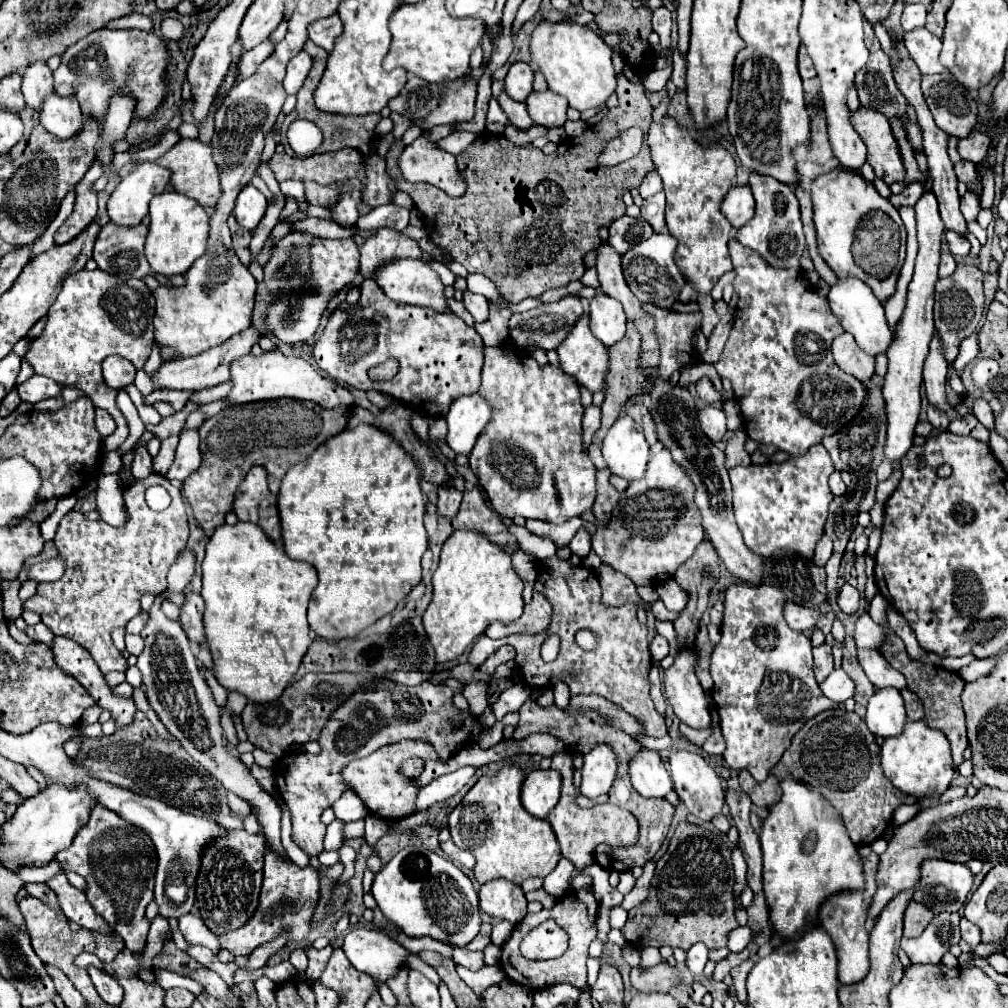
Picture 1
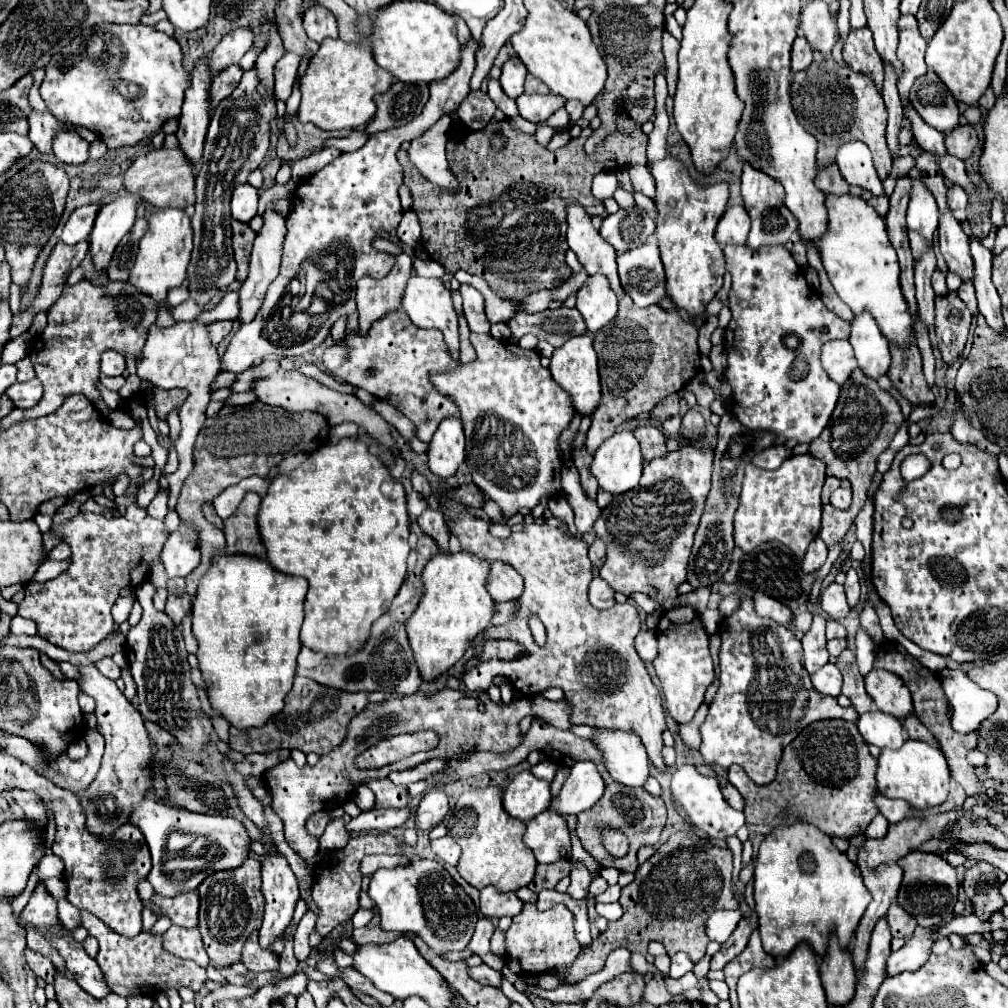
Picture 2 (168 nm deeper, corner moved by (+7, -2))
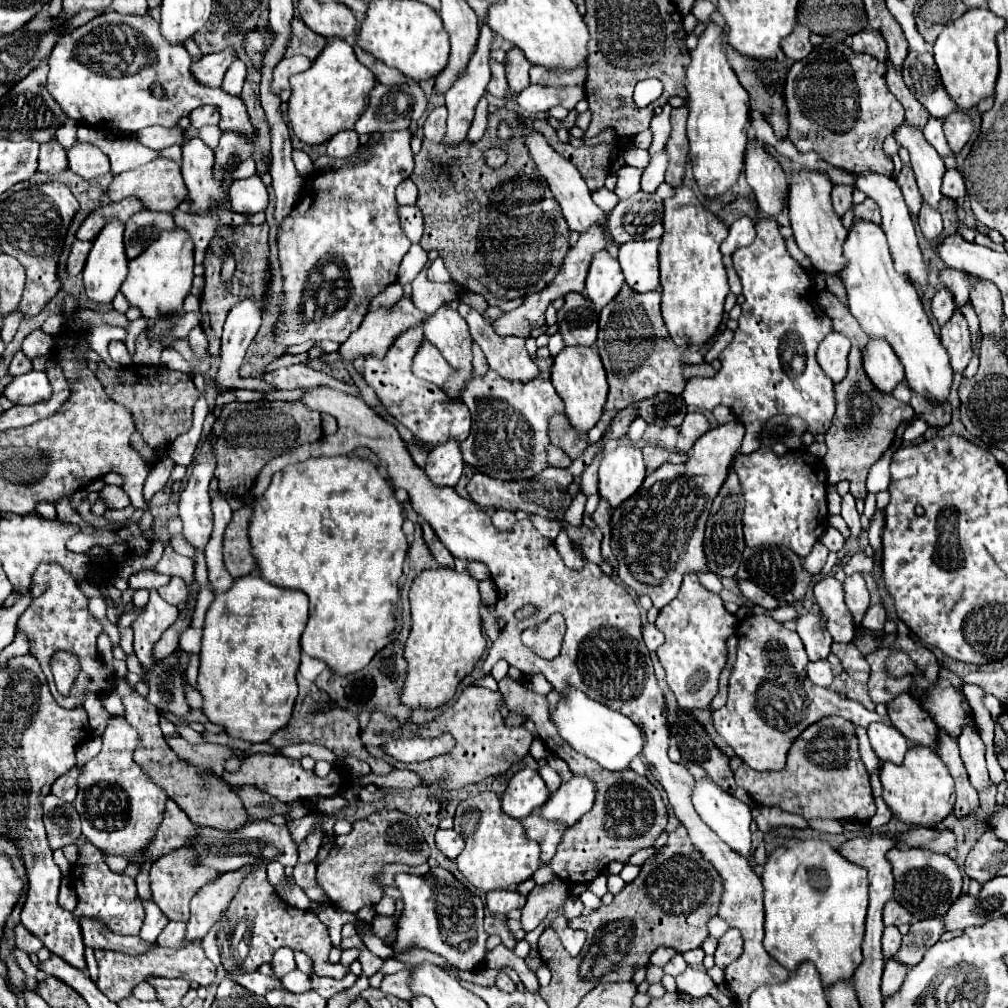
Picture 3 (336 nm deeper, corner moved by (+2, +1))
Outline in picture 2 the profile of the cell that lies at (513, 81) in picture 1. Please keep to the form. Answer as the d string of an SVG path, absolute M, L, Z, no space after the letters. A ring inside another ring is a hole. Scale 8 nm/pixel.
M510 58L502 66L500 84L510 98L518 98L524 92L524 78L526 78L526 66L520 62L520 58Z

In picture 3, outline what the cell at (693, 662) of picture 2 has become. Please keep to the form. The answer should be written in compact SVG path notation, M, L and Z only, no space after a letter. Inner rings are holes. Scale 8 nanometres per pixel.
M695 573L683 577L679 595L669 601L655 625L665 633L665 643L657 649L659 661L667 673L667 685L675 693L679 707L703 709L717 695L717 679L727 663L727 639L735 633L737 617L731 615L719 595L707 591Z

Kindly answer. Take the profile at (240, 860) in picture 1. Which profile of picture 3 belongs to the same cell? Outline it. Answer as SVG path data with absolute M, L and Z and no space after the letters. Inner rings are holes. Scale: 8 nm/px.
M265 865L253 869L245 881L241 883L237 895L233 897L229 909L221 917L221 929L217 933L217 945L221 951L221 963L225 971L237 973L251 973L257 971L261 965L269 963L277 949L291 947L293 951L303 951L315 963L315 973L319 977L333 977L343 979L350 972L349 967L341 963L329 963L331 939L323 923L317 919L313 911L301 911L285 903L281 897L277 899L275 889L267 881Z

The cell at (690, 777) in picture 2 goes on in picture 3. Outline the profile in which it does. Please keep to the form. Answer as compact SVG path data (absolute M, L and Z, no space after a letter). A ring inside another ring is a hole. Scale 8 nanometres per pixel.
M705 779L705 781L697 781L695 783L695 789L693 789L693 805L697 809L697 813L701 815L701 819L705 819L705 823L735 851L739 853L743 859L749 861L749 865L755 869L757 863L753 861L753 855L751 855L751 831L749 831L749 825L751 825L751 809L749 805L741 803L739 799L735 799L733 795L729 795L727 791L723 791L721 787L717 787L711 779Z

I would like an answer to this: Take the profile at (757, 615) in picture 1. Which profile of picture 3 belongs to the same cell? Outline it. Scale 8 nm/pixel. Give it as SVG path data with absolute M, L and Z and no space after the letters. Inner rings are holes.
M749 615L739 623L737 637L739 647L729 679L729 699L713 713L713 721L719 735L751 769L781 771L793 741L823 717L839 715L865 729L875 721L893 725L887 715L879 717L857 701L841 699L835 691L813 685L805 675L809 659L799 635L787 631L779 621L767 615Z

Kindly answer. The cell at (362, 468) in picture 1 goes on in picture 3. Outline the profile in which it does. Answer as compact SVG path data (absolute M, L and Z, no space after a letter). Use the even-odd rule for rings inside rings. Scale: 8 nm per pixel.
M317 457L317 459L307 459L303 463L287 465L285 469L281 469L279 473L271 477L267 491L261 497L253 499L253 519L249 521L249 541L251 541L251 555L257 561L259 573L265 581L273 583L275 587L305 591L305 595L309 597L310 614L309 623L301 637L301 649L309 657L315 657L327 663L327 667L341 677L361 671L375 657L375 653L391 641L395 633L397 623L395 623L395 613L393 613L393 599L399 599L399 577L403 573L403 563L405 563L407 549L409 549L407 537L401 531L403 519L405 519L403 507L399 505L393 487L379 475L377 467L371 461L357 459L357 457Z

